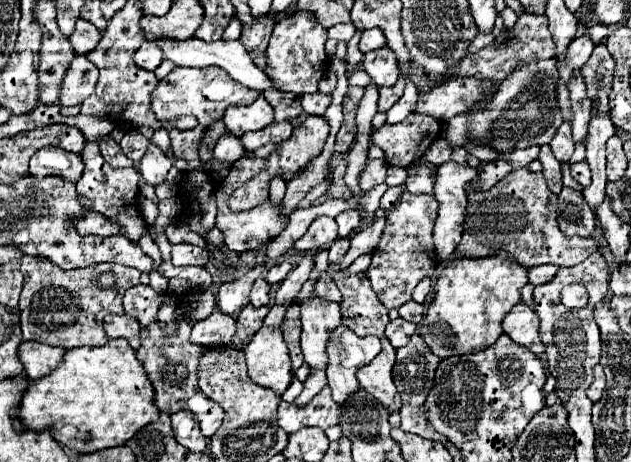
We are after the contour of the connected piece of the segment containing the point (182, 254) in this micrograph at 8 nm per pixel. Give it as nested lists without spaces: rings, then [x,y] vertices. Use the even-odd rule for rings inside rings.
[[[175,245],[173,247],[173,265],[207,265],[209,251],[193,245]]]

